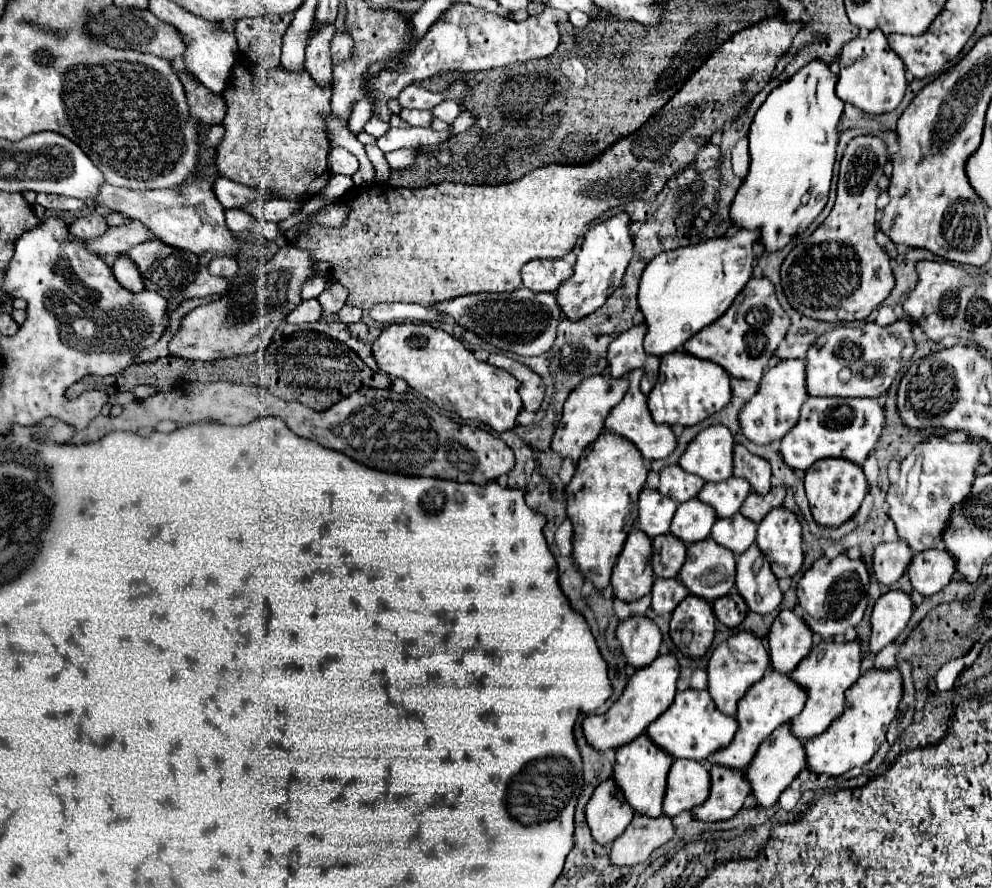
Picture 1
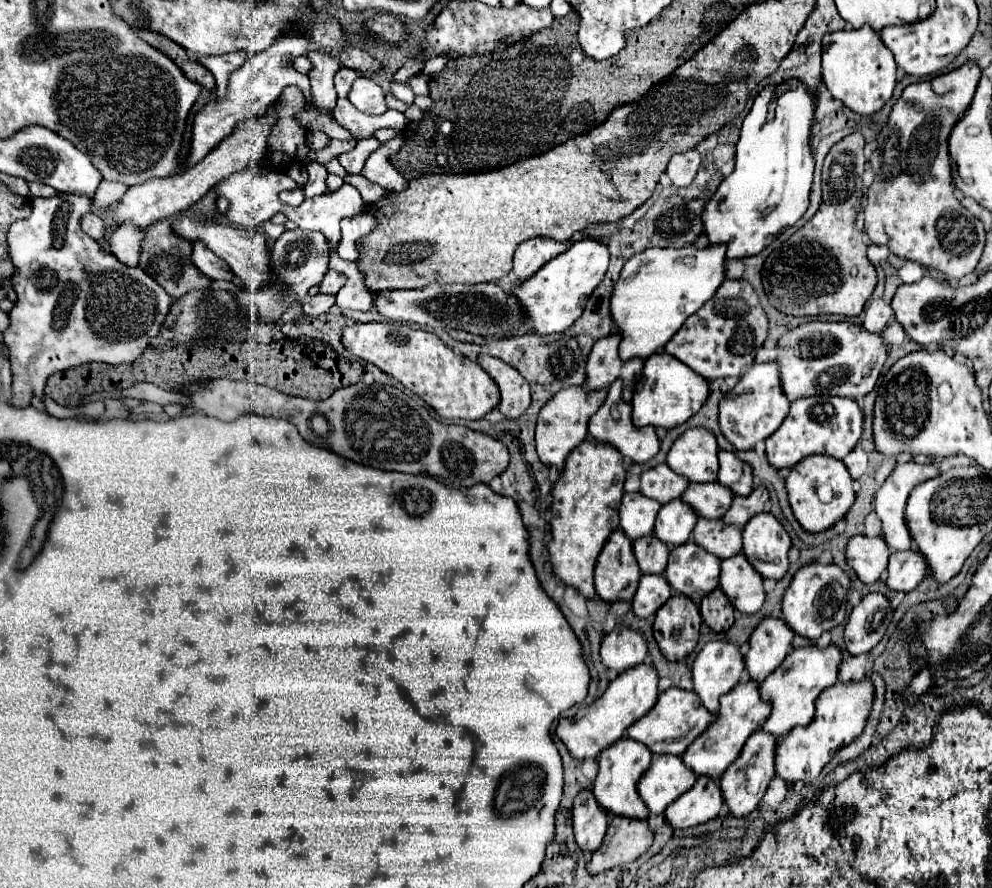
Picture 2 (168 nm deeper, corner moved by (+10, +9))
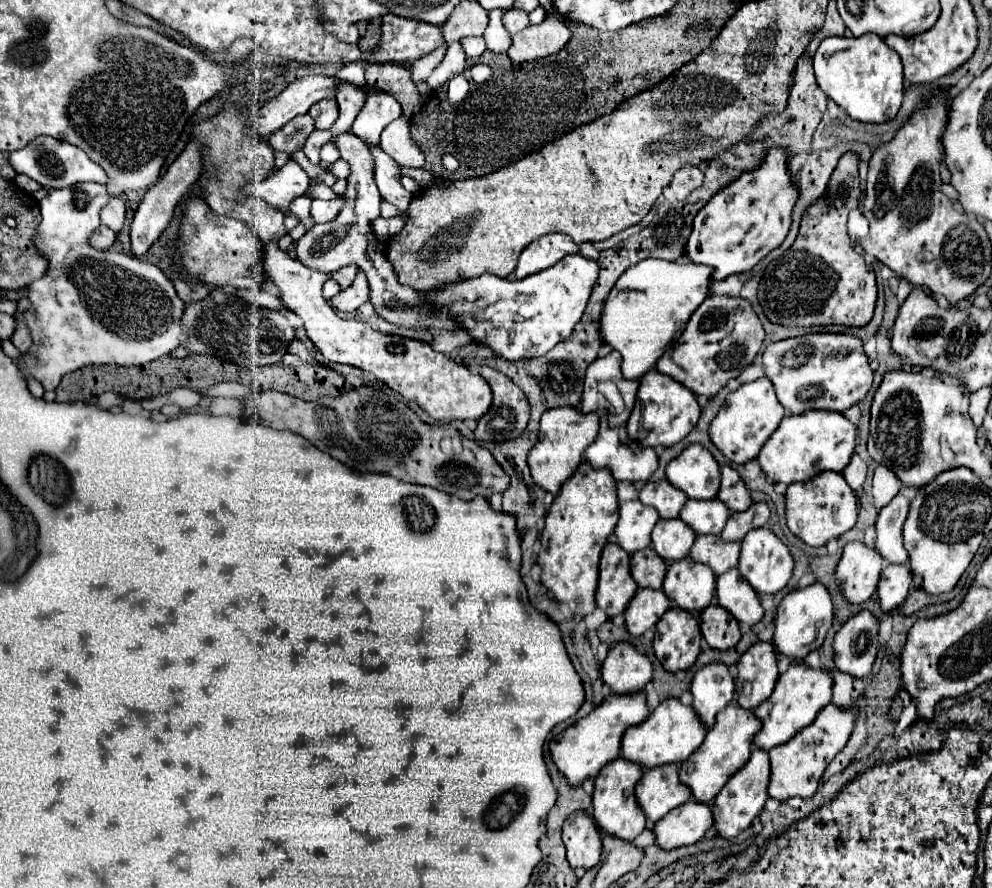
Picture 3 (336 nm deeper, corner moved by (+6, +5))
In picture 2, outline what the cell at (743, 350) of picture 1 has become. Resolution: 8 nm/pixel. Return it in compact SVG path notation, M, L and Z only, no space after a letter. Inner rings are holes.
M744 279L724 281L718 293L706 301L700 311L688 317L688 321L684 321L680 333L676 333L676 337L664 345L664 351L688 365L706 381L730 375L742 377L754 365L756 351L762 347L766 335L768 319L750 283Z

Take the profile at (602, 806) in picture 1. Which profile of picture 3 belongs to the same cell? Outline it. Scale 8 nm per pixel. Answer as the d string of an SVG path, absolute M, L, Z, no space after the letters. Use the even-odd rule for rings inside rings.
M584 809L572 813L564 821L562 839L566 845L568 863L574 869L590 869L602 855L602 833L596 829L596 821Z

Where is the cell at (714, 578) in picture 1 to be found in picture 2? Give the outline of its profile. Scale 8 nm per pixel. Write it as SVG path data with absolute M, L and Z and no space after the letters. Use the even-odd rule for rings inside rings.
M694 541L674 547L664 571L670 587L680 595L690 597L694 603L700 603L702 597L718 587L718 575L720 561L704 553Z

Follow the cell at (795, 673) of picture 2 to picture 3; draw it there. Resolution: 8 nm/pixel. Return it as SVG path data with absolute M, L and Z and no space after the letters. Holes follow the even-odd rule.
M792 663L786 673L776 681L772 697L754 709L756 717L762 721L760 733L754 737L754 745L770 751L792 739L800 729L810 725L820 709L832 701L832 673L826 669L812 669L806 663Z

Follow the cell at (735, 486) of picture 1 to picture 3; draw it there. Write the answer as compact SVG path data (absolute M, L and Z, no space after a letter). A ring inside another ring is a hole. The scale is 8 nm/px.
M716 497L712 501L688 499L684 509L680 511L680 519L686 525L690 525L698 535L704 535L704 533L720 535L728 517L730 517L730 509Z

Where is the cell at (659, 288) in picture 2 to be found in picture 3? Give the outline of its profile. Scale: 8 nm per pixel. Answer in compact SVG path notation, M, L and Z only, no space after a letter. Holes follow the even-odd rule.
M644 259L622 273L612 287L602 317L600 335L622 355L622 373L626 379L640 379L656 367L666 345L678 337L690 315L710 295L712 269L696 263Z

